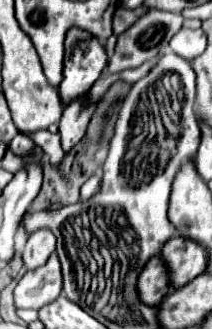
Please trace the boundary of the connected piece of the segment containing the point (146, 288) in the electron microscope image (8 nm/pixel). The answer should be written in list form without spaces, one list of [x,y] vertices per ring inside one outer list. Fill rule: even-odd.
[[[159,255],[151,257],[137,277],[137,295],[147,307],[157,307],[159,301],[169,293],[169,277]]]

